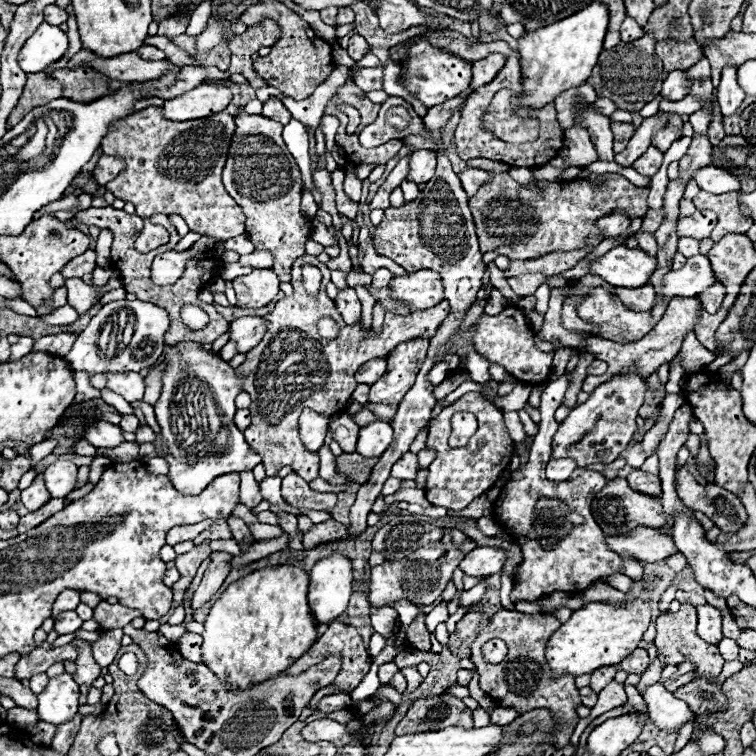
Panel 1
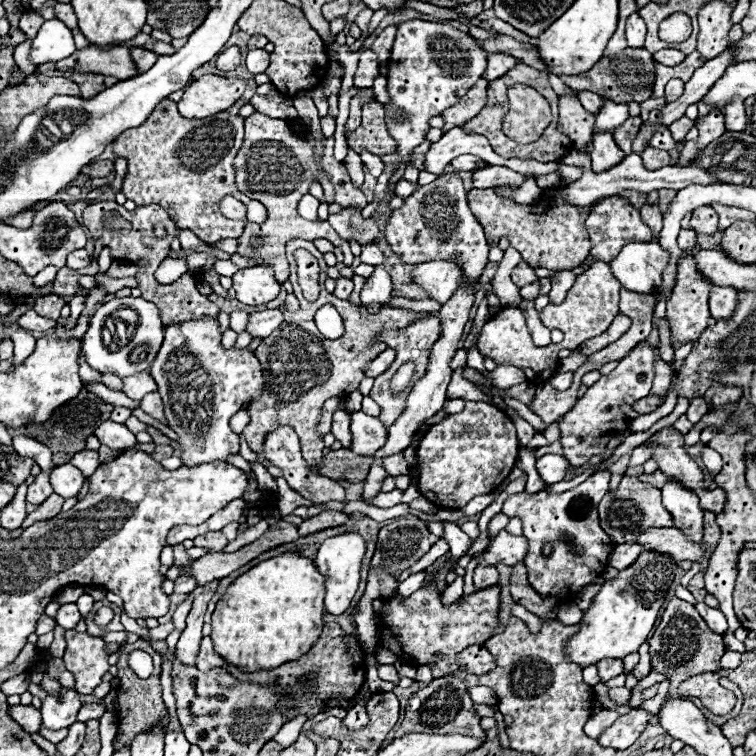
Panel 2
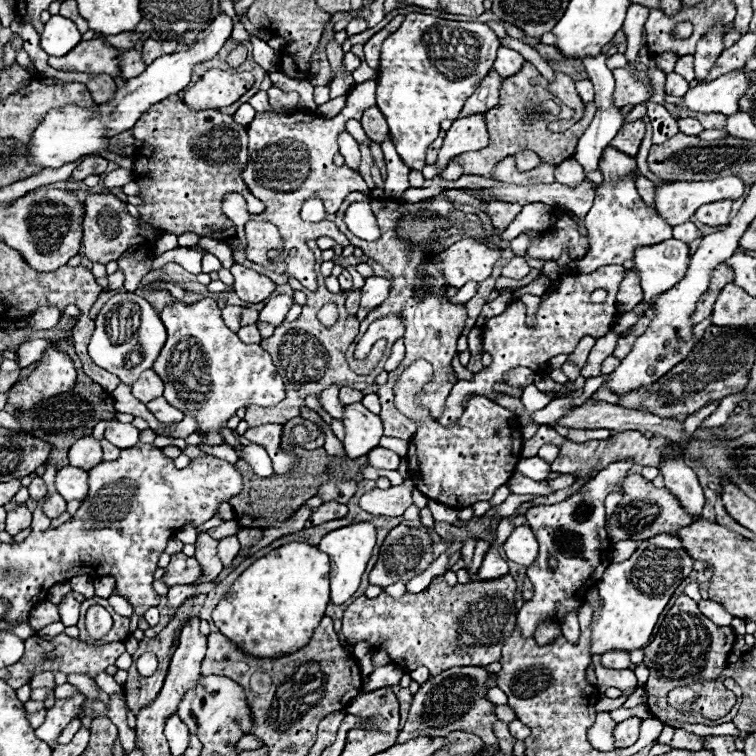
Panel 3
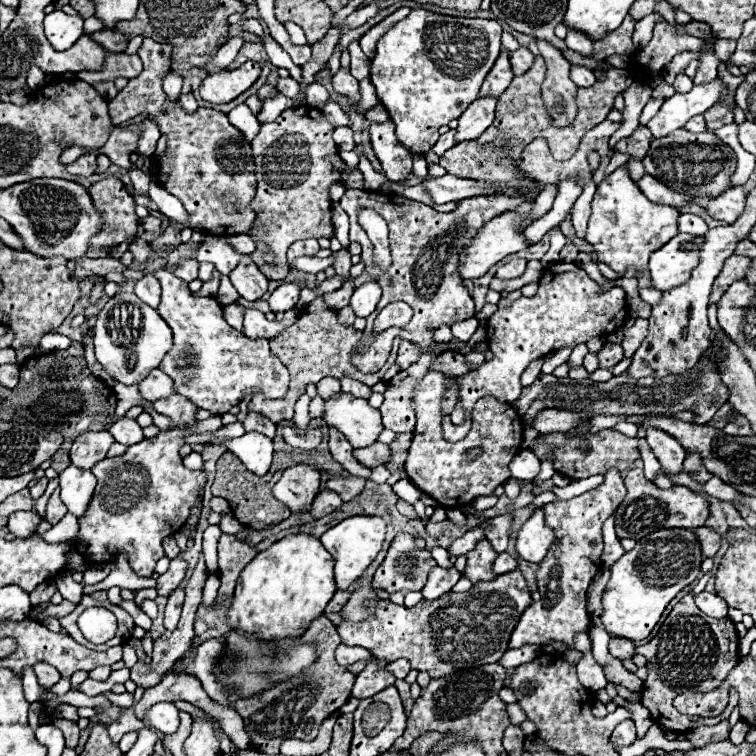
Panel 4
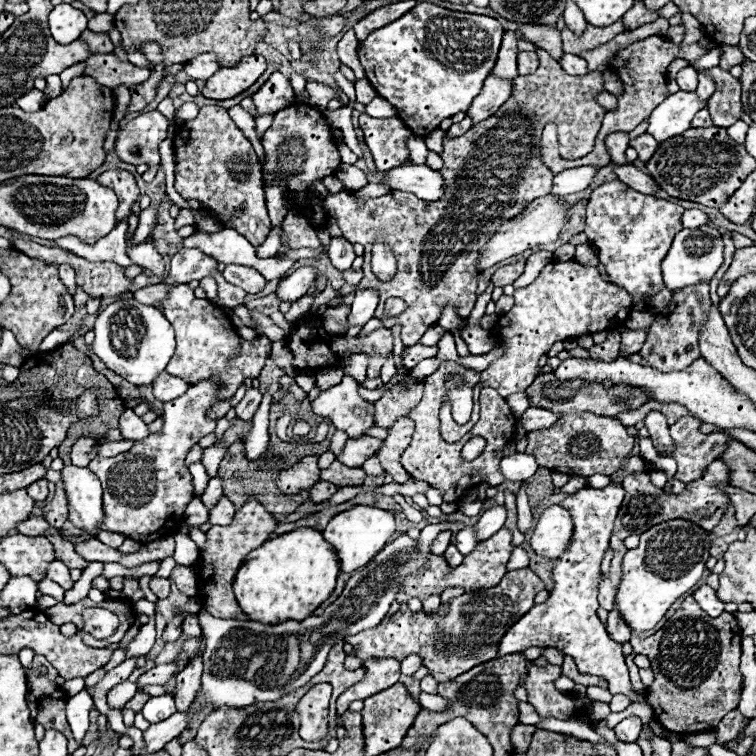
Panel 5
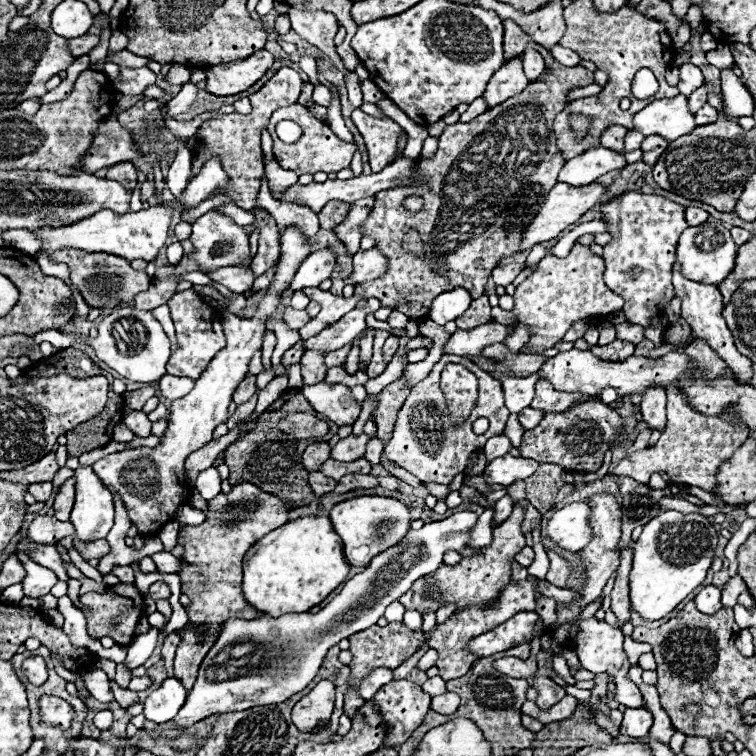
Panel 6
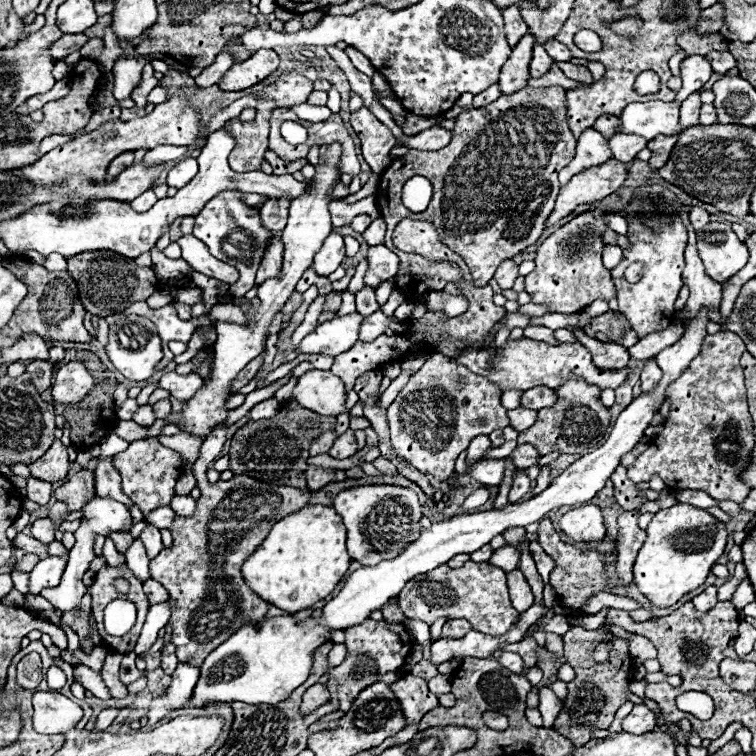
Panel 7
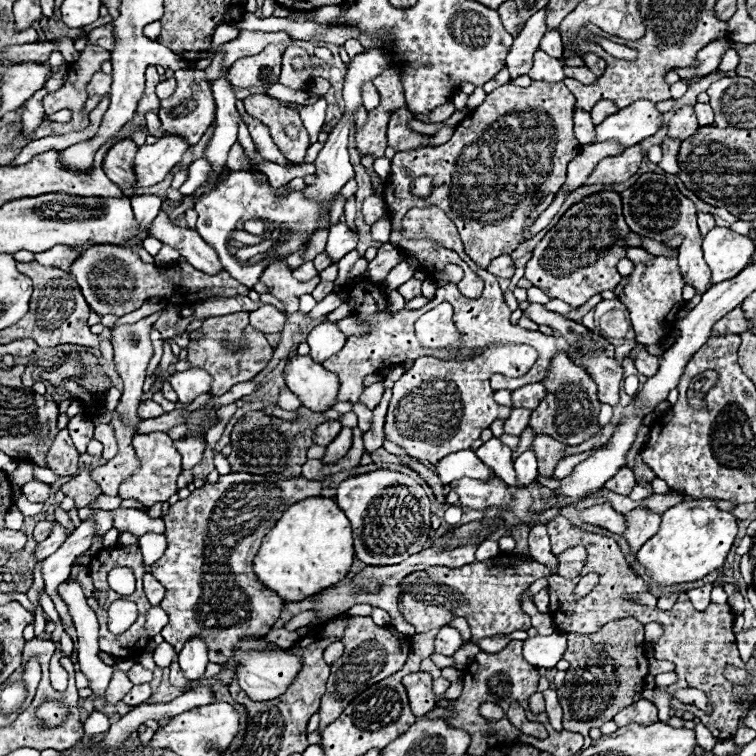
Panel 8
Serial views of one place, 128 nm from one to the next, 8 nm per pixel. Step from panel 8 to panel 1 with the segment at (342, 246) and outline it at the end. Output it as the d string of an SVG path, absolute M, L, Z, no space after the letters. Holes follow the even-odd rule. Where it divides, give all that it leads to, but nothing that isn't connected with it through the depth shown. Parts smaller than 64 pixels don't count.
M242 316L230 322L230 340L236 342L236 352L246 354L254 348L266 332L264 318L260 316Z

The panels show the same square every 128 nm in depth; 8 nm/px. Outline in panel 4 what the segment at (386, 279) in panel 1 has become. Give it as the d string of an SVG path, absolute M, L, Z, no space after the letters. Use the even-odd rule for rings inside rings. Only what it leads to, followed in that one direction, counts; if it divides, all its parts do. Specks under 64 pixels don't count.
M370 280L370 282L366 282L366 284L362 284L362 286L358 286L354 290L350 306L354 308L354 312L356 312L358 318L366 318L368 314L374 312L380 296L382 296L380 284L374 282L374 280Z

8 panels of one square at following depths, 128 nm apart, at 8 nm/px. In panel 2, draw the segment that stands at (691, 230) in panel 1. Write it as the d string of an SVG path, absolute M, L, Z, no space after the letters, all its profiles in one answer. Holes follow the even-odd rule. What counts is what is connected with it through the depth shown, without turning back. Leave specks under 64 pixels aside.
M702 206L696 208L690 220L690 228L694 232L702 232L702 234L714 234L718 230L718 214L714 212L714 208L710 206Z

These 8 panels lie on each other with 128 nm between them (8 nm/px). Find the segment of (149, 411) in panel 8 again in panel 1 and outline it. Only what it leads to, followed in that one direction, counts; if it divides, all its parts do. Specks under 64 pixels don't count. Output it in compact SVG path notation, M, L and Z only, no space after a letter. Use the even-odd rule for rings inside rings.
M98 420L96 424L90 424L88 430L84 432L84 438L88 440L88 444L96 448L116 448L118 444L124 442L122 428L102 422L102 420Z

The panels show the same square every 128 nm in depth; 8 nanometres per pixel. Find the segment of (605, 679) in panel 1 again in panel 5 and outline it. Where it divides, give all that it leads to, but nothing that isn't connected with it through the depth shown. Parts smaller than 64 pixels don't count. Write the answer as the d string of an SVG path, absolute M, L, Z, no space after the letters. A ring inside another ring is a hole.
M616 608L608 614L608 626L606 626L606 630L608 630L608 634L612 636L612 640L616 640L618 644L626 644L626 642L630 642L632 630L624 624L624 620L620 618L620 614L618 614Z

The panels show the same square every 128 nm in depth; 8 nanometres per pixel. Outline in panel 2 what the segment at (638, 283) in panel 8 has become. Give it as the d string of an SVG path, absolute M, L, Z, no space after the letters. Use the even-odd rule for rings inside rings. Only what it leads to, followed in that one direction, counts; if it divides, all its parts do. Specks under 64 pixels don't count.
M598 132L592 142L592 170L602 172L612 168L624 158L624 152L616 148L616 142L612 140L612 132ZM612 196L612 198L606 198L602 200L600 204L596 204L586 220L586 228L590 232L590 240L592 240L592 252L590 252L590 258L594 262L602 260L602 262L610 262L618 256L620 248L624 244L630 244L630 242L650 242L652 240L652 232L650 228L642 222L640 218L640 210L630 206L626 200L618 198L618 196Z

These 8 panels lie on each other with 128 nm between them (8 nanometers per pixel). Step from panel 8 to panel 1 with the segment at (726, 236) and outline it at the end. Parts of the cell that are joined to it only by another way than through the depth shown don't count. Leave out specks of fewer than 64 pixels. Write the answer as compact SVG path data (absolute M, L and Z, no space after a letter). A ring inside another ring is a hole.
M618 246L600 258L590 262L588 274L608 280L608 284L620 288L640 288L648 282L656 268L656 258L650 258L638 248Z

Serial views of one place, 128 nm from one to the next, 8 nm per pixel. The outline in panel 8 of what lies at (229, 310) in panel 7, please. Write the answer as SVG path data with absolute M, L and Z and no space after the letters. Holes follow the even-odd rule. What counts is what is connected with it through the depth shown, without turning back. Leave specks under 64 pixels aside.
M234 312L234 314L226 314L226 316L210 316L200 326L200 332L204 334L204 338L198 340L198 342L190 342L190 346L188 346L188 364L190 364L190 368L194 366L194 368L204 368L206 372L212 372L214 382L212 382L210 392L214 396L222 396L232 386L252 380L258 372L262 372L266 368L266 364L270 362L272 352L274 352L272 346L266 340L266 336L260 330L250 326L248 312ZM232 340L244 340L248 344L248 348L234 354L226 348L226 342L232 342Z

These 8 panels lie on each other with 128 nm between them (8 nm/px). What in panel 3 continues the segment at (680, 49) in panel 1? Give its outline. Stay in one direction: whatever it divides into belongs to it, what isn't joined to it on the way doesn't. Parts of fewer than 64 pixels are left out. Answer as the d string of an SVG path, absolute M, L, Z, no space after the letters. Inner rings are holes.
M664 52L664 54L658 54L658 56L656 56L658 68L662 68L666 74L674 70L674 64L676 64L676 62L678 62L678 56L672 54L672 52Z

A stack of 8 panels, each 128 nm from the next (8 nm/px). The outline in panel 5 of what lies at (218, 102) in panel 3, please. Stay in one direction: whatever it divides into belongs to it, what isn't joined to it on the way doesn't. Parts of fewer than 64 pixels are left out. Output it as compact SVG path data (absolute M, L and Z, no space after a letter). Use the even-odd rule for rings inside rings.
M258 54L244 56L238 62L238 66L220 68L214 76L210 76L206 80L202 94L210 100L234 98L234 96L242 94L246 88L250 88L264 70L266 70L264 56L258 56Z

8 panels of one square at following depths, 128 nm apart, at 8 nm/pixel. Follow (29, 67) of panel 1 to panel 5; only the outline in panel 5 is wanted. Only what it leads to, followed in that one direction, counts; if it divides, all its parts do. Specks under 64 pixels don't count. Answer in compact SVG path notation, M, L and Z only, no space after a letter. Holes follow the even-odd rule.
M58 4L50 12L50 32L56 42L70 44L86 30L88 18L70 4Z

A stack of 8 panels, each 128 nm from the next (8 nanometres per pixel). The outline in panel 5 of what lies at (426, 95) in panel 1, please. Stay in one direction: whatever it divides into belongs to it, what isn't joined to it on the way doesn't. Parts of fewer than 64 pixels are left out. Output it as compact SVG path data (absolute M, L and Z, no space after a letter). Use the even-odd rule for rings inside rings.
M422 2L422 4L416 4L402 18L394 20L392 24L380 30L374 30L358 46L358 56L366 70L366 78L372 82L376 92L396 108L398 118L416 136L426 138L440 126L444 118L450 118L458 112L466 112L470 108L474 96L480 94L484 80L490 76L496 64L502 36L504 36L504 30L500 22L490 16L452 12L436 4Z

